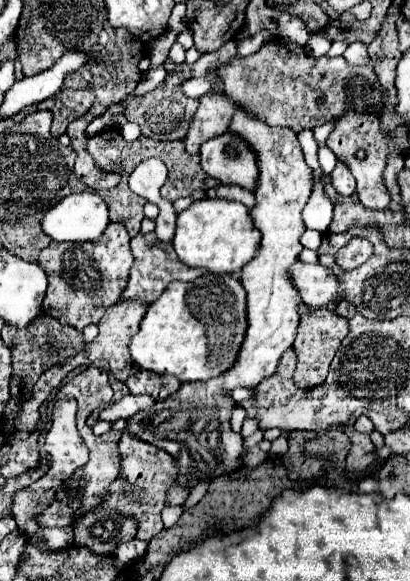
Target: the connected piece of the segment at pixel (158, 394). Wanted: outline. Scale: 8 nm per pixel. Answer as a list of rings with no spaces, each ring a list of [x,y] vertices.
[[[139,370],[137,374],[125,380],[131,394],[149,394],[155,400],[163,400],[179,390],[181,382],[177,378],[165,374],[151,374],[147,370]]]

